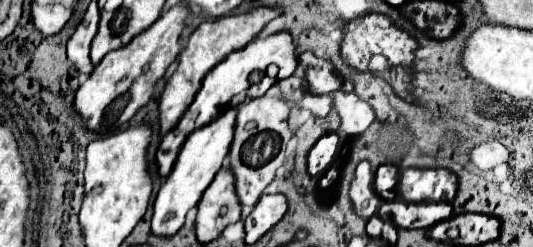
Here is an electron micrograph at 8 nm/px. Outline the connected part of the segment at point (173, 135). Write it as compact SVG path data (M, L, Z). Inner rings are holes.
M276 33L276 35L270 35L270 37L266 37L266 39L258 39L258 41L248 43L244 49L230 53L222 63L218 63L218 65L204 77L202 87L200 87L196 99L192 101L192 105L188 107L188 111L182 115L182 119L178 121L178 125L164 135L164 139L162 139L162 143L160 143L158 151L156 151L158 175L160 175L160 177L168 177L168 173L170 173L172 167L174 167L174 161L176 161L176 157L178 157L178 151L180 151L182 143L186 141L186 137L188 137L192 131L196 131L196 129L212 123L214 119L218 119L216 115L220 115L220 111L238 107L240 103L244 103L244 101L248 101L248 99L254 99L254 97L262 97L276 81L290 77L290 75L294 73L296 65L298 65L298 63L296 63L294 49L296 49L296 45L294 45L290 33ZM270 65L276 67L276 73L274 73L274 71L272 71L272 73L268 71ZM252 71L262 71L262 73L264 73L264 79L262 79L260 83L256 83L256 85L252 85L252 83L248 81L248 75L250 75Z

